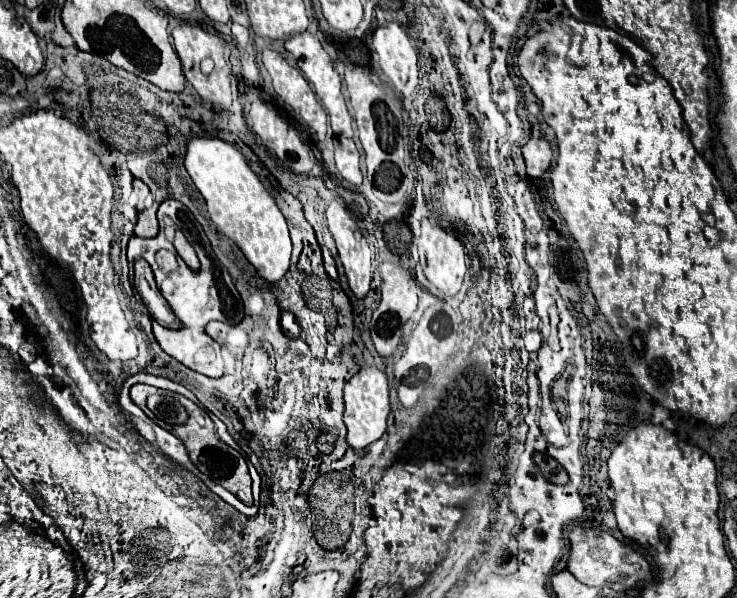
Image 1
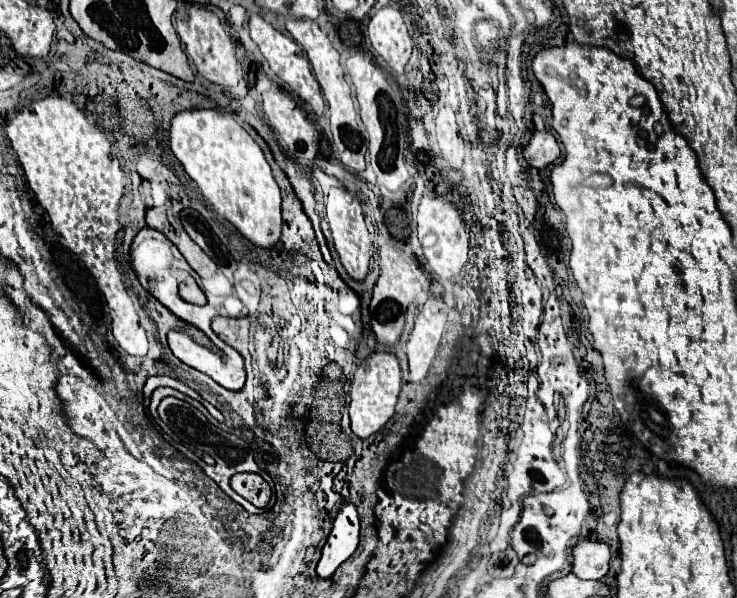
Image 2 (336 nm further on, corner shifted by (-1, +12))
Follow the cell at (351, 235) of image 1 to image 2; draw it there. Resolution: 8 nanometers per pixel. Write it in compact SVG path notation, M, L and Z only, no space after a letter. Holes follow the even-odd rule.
M343 186L331 188L329 194L327 194L327 198L325 198L325 216L329 220L333 242L335 242L335 250L339 254L339 260L341 260L343 268L347 270L347 274L353 280L365 280L367 272L371 270L373 242L371 242L369 230L367 230L365 220L363 220L363 210L361 210L359 198L353 196L353 194L349 194Z

